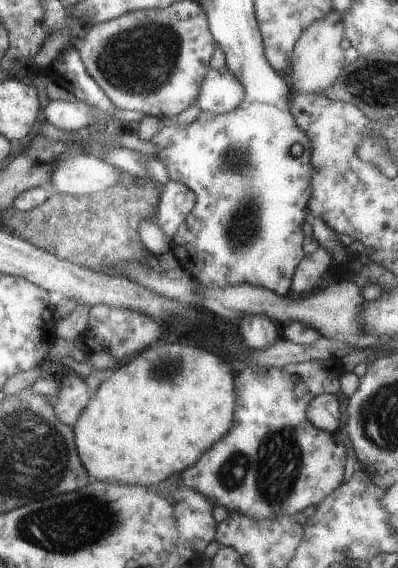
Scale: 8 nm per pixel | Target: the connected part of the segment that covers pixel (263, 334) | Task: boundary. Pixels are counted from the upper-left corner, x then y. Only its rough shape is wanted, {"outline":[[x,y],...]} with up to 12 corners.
{"outline":[[246,314],[237,324],[252,350],[280,336],[280,325],[264,315]]}

